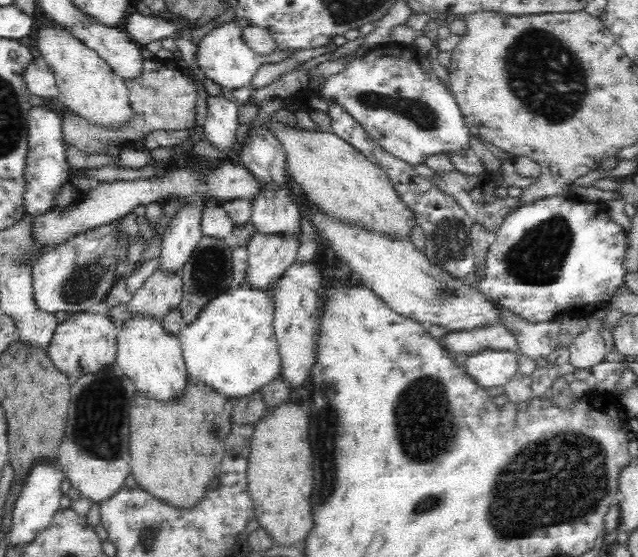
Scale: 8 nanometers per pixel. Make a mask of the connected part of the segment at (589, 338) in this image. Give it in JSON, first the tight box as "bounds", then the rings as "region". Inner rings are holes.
{"bounds":[569,329,606,369],"region":[[[586,329],[578,335],[569,348],[569,363],[575,369],[592,369],[595,365],[604,361],[606,355],[605,342],[600,337],[597,329]]]}

